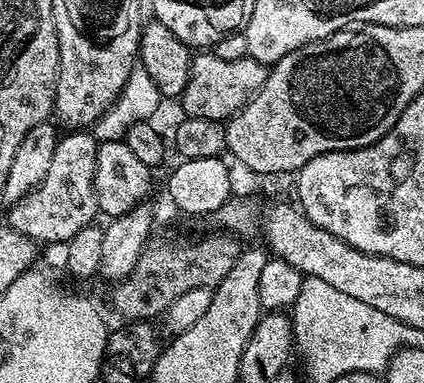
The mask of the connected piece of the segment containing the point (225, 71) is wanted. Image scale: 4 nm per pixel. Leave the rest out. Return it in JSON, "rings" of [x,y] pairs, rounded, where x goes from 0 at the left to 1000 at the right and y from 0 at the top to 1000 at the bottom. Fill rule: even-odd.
{"rings":[[[502,133],[469,138],[476,141],[450,157],[448,204],[425,251],[427,292],[436,303],[524,316],[535,300],[559,295],[606,243],[611,222],[627,214],[630,172],[587,144],[566,154],[519,154]]]}

